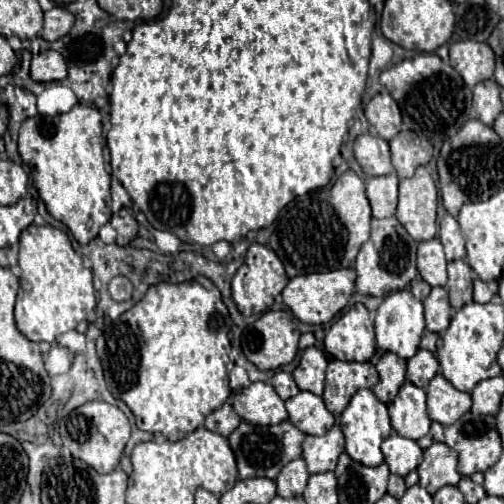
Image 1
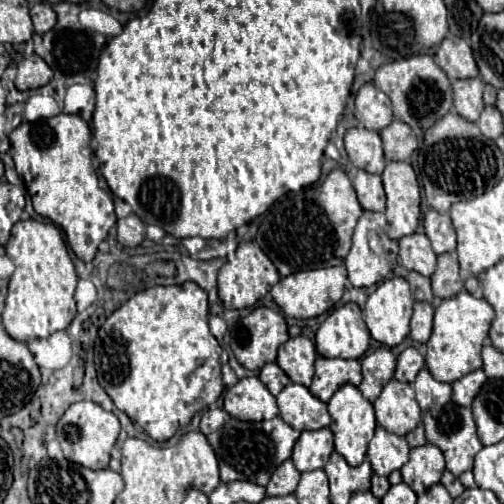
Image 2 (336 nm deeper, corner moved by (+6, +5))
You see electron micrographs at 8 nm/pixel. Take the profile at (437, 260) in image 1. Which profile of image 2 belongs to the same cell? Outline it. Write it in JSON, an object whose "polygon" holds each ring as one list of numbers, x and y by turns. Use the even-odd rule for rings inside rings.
{"polygon":[[421,232,409,234,399,240,399,260,407,270,415,270,423,276,431,276,437,264,437,256,431,248,431,242]]}

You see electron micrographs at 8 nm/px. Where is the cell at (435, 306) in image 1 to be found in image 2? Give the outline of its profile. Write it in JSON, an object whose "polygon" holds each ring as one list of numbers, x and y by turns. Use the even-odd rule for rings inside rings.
{"polygon":[[415,302,411,318,411,338,417,342,427,342,433,326,433,306,427,302]]}

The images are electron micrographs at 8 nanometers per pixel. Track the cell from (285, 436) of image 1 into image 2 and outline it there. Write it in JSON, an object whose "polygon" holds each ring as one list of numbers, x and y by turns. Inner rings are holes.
{"polygon":[[279,416,265,422,241,422,231,418,221,430,209,434,207,440,217,454,221,482,249,480,259,486,267,486,273,470,291,456,299,434,299,430,293,430]]}

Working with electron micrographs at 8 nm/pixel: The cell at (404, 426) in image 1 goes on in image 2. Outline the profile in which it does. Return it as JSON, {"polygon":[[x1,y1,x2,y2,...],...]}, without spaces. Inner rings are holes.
{"polygon":[[389,380,375,400,375,418,377,424,385,430,405,436,421,420,421,408,415,400,411,384]]}

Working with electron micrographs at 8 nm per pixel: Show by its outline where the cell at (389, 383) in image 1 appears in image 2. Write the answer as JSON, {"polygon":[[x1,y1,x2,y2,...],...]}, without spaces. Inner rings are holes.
{"polygon":[[377,348,361,360,363,382,359,384,359,390,369,402,375,402,383,386,393,378,395,360,397,358,391,354,389,348]]}

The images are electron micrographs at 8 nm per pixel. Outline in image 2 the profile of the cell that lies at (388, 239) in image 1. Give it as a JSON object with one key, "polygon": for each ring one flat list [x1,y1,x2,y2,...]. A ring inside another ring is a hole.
{"polygon":[[363,212,357,222,355,234,353,234,353,246,345,258,349,282,355,288,365,288,365,286,373,286,381,282,393,270,395,260,397,260,397,250,399,250,397,242,387,236,385,214,383,212]]}

